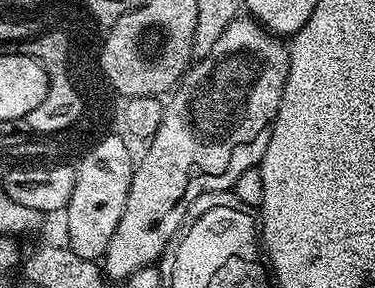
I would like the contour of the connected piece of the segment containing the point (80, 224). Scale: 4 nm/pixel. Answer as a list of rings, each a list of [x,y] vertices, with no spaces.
[[[103,136],[98,148],[94,147],[93,152],[81,160],[78,187],[72,190],[70,202],[64,210],[66,237],[70,240],[67,241],[68,248],[89,261],[98,261],[106,254],[116,223],[120,223],[120,215],[124,215],[128,203],[128,187],[132,183],[136,161],[130,158],[127,138],[122,137]]]

